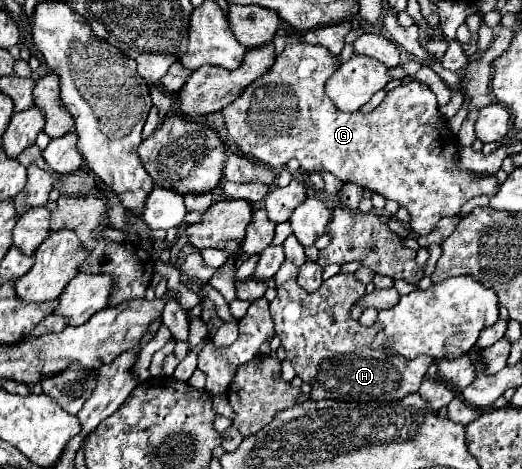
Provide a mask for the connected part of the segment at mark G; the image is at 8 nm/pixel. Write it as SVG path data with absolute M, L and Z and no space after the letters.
M287 42L285 50L277 56L273 68L251 82L243 94L221 110L225 126L233 142L253 158L269 164L271 168L283 168L291 158L297 158L303 170L325 168L341 182L355 182L371 192L385 196L387 200L397 200L411 214L411 228L417 234L429 234L437 222L445 216L457 216L461 206L475 196L495 196L499 192L499 182L495 174L475 174L459 168L459 142L451 134L447 122L439 114L437 98L431 88L423 82L409 82L407 86L397 86L387 92L383 102L371 112L339 112L323 90L327 76L335 72L339 60L323 46L309 46L301 42Z

